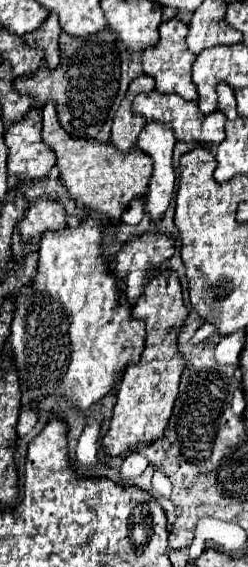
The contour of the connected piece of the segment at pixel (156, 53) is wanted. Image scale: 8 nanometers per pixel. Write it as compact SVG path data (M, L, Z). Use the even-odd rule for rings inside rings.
M169 19L165 23L161 23L159 27L159 41L155 45L149 45L143 51L143 71L151 77L155 77L157 83L157 91L159 93L177 93L187 101L195 101L197 99L197 87L191 79L191 65L195 61L197 55L193 55L185 43L185 35L187 35L187 25L179 19Z

